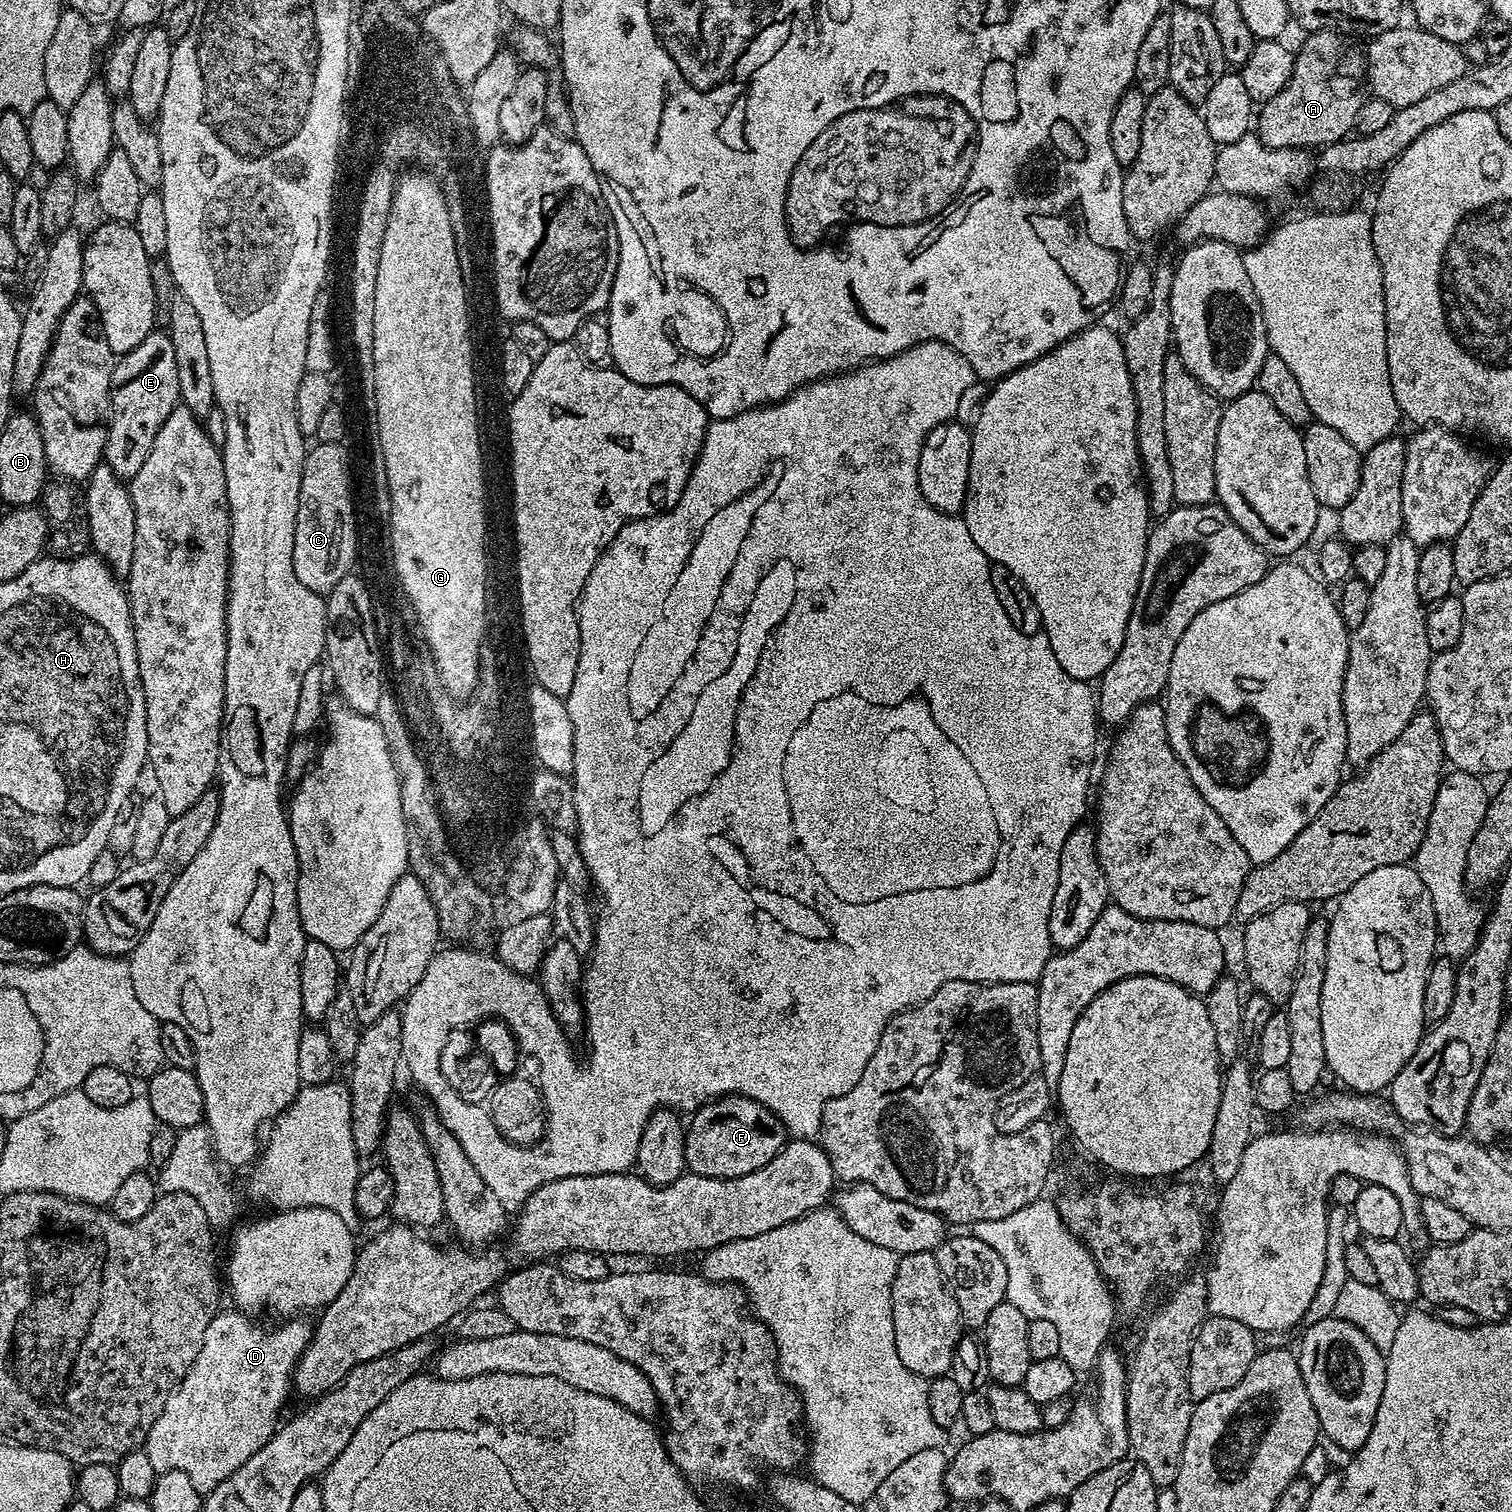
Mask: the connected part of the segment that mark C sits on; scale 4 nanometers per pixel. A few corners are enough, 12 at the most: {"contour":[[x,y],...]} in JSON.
{"contour":[[343,443],[302,466],[294,574],[327,594],[358,560]]}

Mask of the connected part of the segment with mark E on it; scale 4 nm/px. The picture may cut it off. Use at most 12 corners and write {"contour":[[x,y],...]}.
{"contour":[[153,330],[112,369],[102,460],[142,470],[179,404],[174,342]]}

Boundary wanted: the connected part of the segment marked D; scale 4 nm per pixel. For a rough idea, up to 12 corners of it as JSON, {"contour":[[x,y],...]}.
{"contour":[[217,1312],[142,1449],[202,1494],[266,1446],[312,1342]]}

